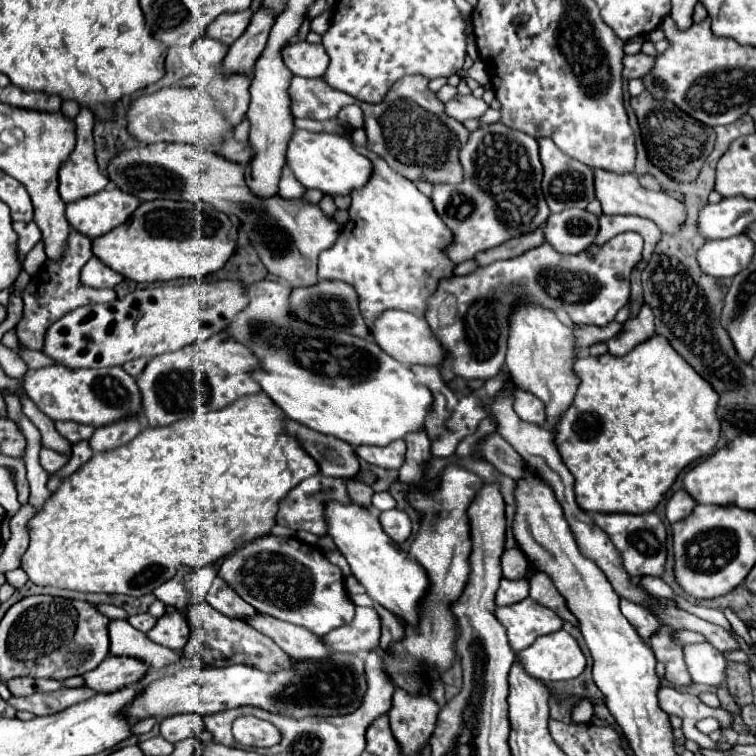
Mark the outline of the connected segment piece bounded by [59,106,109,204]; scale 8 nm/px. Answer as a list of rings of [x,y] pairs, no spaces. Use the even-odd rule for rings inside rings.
[[[87,106],[75,118],[77,146],[59,170],[59,196],[65,204],[107,188],[109,180],[99,172],[93,154],[93,114]]]

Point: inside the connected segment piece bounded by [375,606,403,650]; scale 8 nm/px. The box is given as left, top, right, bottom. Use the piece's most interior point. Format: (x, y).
(390, 628)

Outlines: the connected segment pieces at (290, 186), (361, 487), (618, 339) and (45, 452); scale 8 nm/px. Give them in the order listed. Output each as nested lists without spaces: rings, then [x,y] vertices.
[[[283,168],[283,176],[281,176],[281,184],[279,184],[279,196],[293,200],[299,198],[305,192],[305,188],[301,188],[301,184],[297,184],[297,180],[293,180],[293,176],[289,176],[289,168]]]
[[[349,478],[345,486],[347,486],[347,494],[349,494],[349,498],[353,502],[363,504],[363,506],[371,506],[371,496],[373,496],[371,486],[367,486],[367,484],[359,482],[359,480],[353,480],[353,478]]]
[[[643,306],[639,316],[633,318],[633,320],[625,320],[621,332],[607,342],[609,354],[613,354],[613,356],[625,356],[637,344],[649,340],[651,336],[653,336],[653,312],[649,312],[649,308]]]
[[[41,448],[41,466],[43,466],[43,470],[49,472],[49,474],[57,472],[63,464],[67,464],[67,460],[69,460],[69,458],[63,456],[63,454],[57,454],[57,452],[49,450],[49,448]]]

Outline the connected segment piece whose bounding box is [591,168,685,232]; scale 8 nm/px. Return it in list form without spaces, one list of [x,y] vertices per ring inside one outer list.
[[[591,168],[595,178],[595,196],[603,206],[603,214],[635,214],[641,218],[653,220],[659,230],[663,232],[675,232],[681,226],[681,220],[685,218],[685,212],[681,208],[681,202],[669,198],[663,192],[649,192],[645,190],[635,174],[617,174],[601,168]]]

